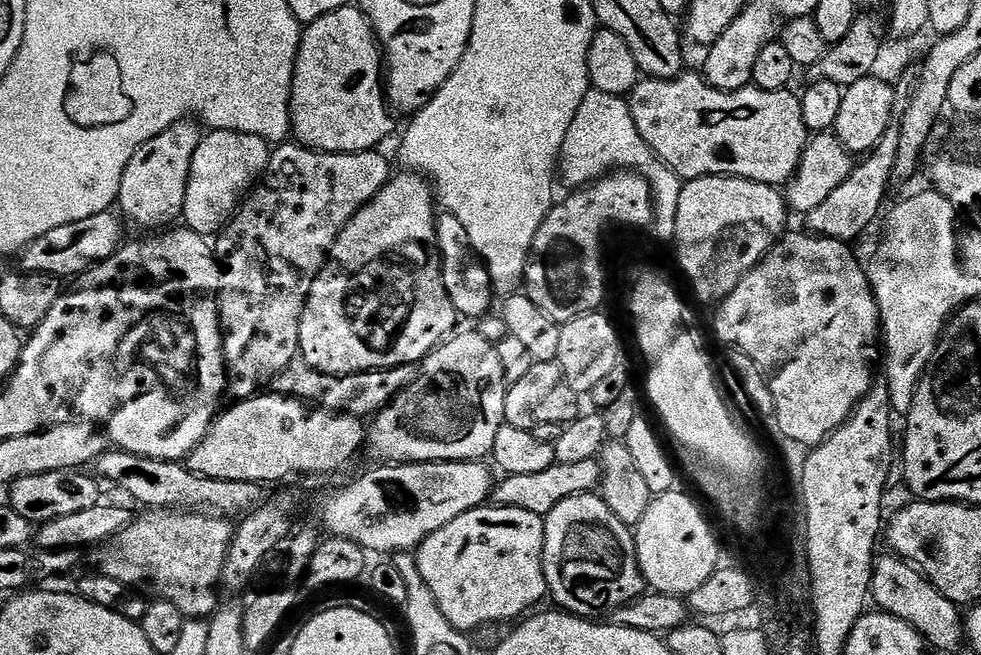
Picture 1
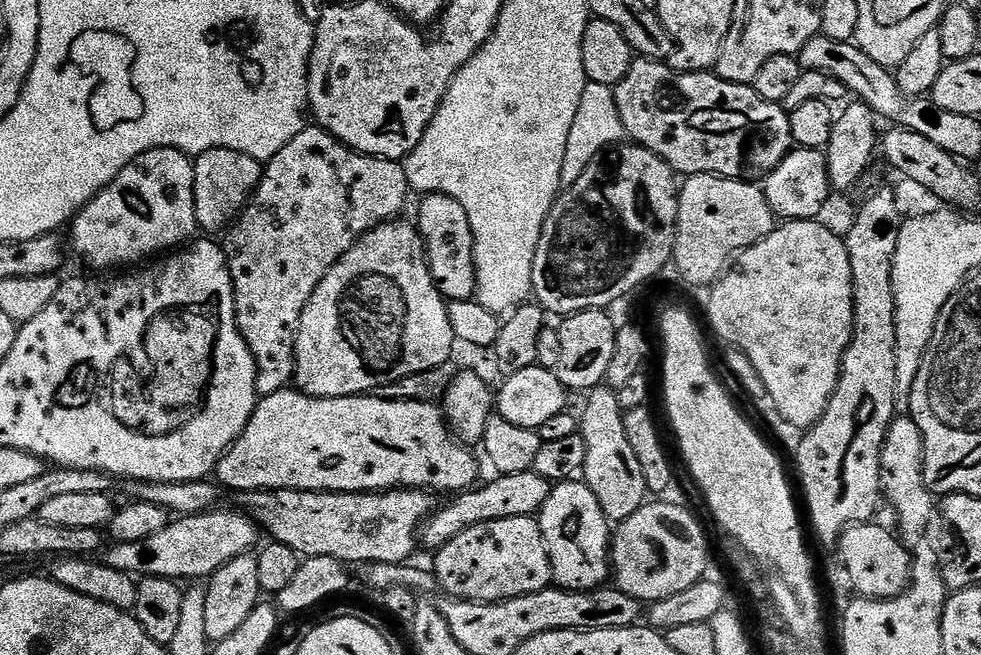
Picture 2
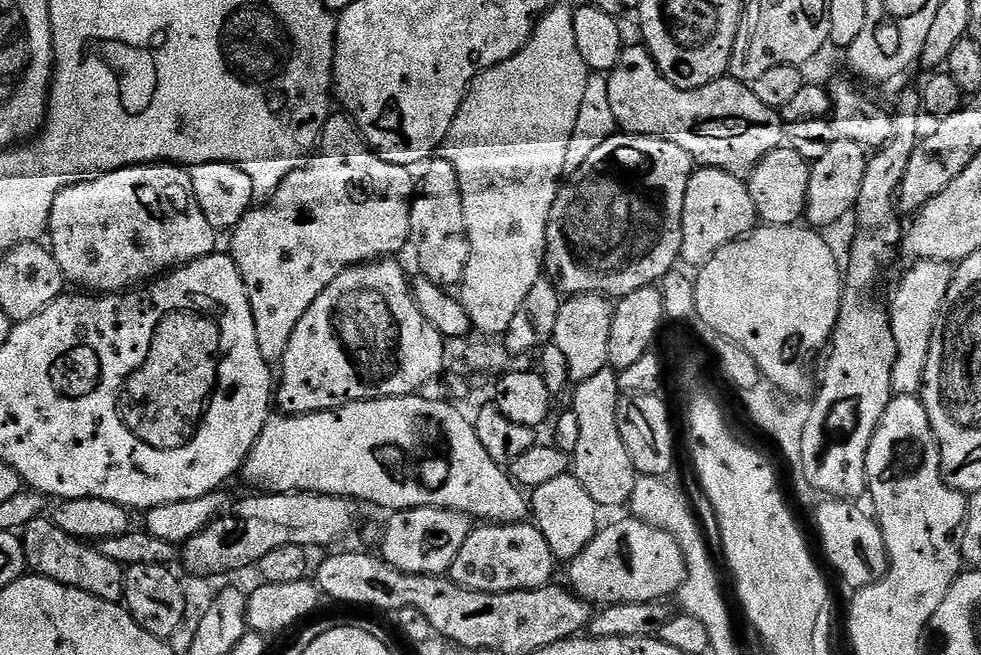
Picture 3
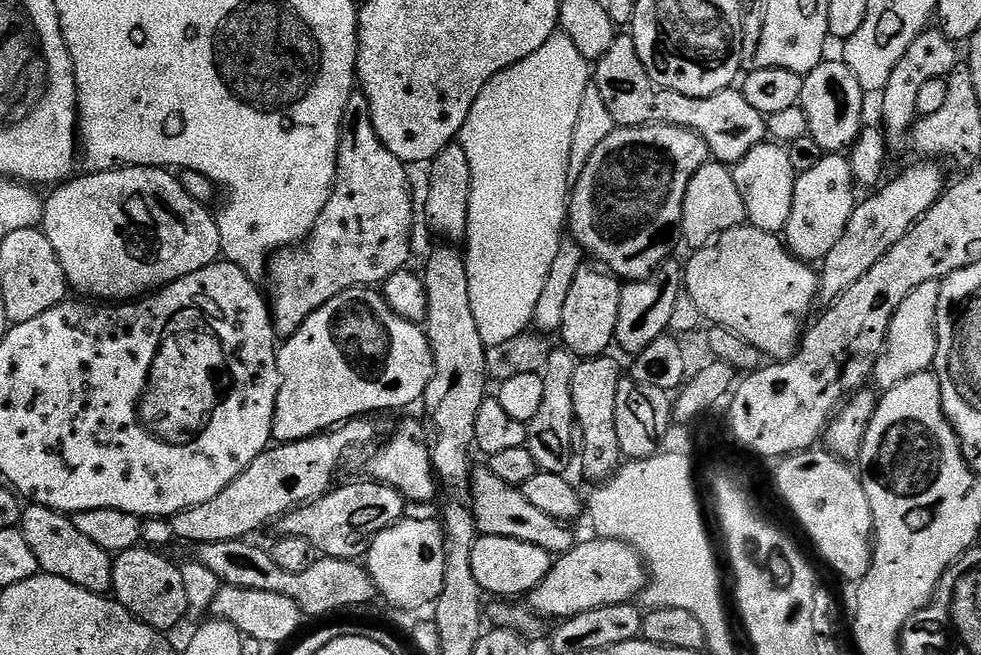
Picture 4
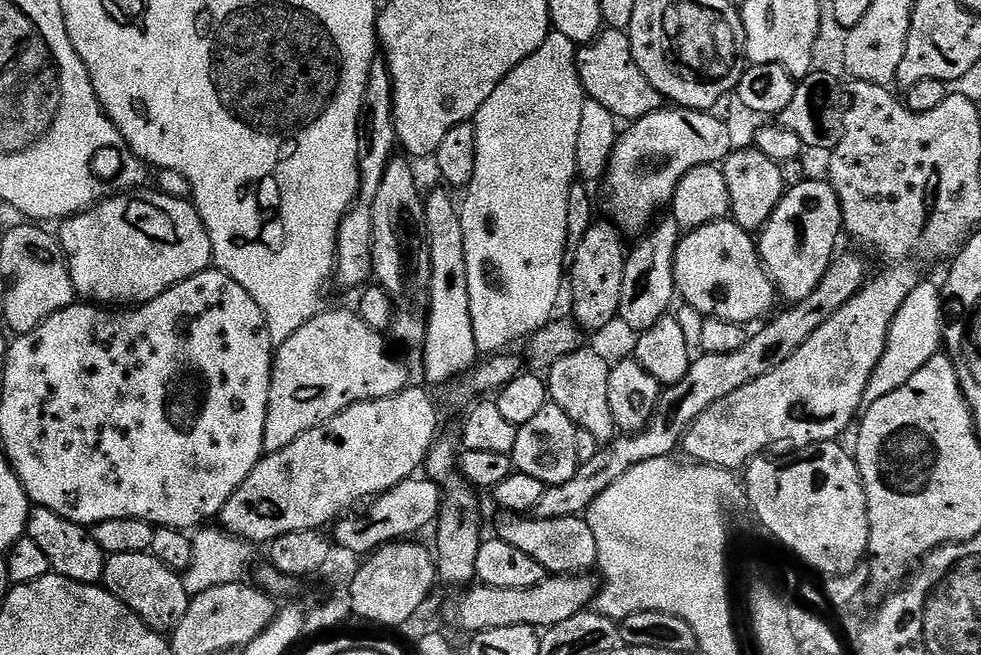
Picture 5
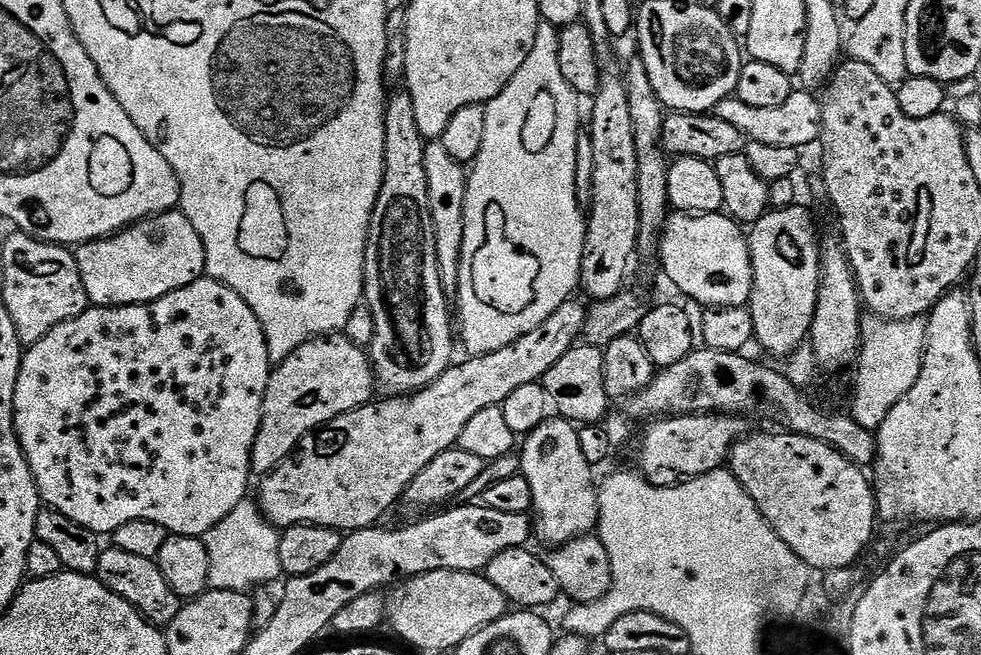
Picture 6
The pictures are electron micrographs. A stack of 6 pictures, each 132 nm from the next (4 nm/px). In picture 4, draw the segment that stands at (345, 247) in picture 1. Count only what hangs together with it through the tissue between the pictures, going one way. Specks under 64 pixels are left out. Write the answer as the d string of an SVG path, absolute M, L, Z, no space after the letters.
M372 286L346 290L342 294L330 298L330 302L326 302L326 306L314 310L314 314L310 314L310 318L306 318L306 322L302 322L300 329L279 345L276 353L276 365L280 371L280 389L274 410L272 438L273 441L281 444L289 444L295 440L309 440L312 436L327 433L339 425L347 424L350 420L371 417L373 415L371 412L392 412L395 408L408 408L411 404L419 405L424 399L426 386L434 374L434 358L427 331L421 325L407 321L406 318L395 313L384 300L383 295Z

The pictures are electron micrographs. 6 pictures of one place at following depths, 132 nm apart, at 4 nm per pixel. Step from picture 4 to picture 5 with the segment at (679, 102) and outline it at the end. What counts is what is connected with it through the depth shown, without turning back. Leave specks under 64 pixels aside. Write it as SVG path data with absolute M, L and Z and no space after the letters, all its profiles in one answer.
M605 27L591 44L581 47L577 51L576 69L584 87L585 97L594 102L602 102L602 106L606 106L606 110L610 110L610 114L614 114L617 121L631 122L633 120L641 120L646 114L659 112L661 108L665 107L666 101L664 97L654 86L650 86L646 74L642 74L642 70L634 58L634 50L630 46L630 38L627 31Z

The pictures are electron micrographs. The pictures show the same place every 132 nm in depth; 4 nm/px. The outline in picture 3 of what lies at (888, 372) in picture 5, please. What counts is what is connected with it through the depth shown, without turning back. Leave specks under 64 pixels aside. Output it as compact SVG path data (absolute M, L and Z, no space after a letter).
M918 260L911 265L912 269L900 280L896 288L896 297L890 303L890 315L892 329L894 330L894 342L896 343L896 361L894 362L894 374L892 375L892 391L898 396L915 396L923 389L924 371L926 370L926 358L930 354L930 342L936 320L940 316L940 307L946 298L946 290L950 290L953 265L934 262L933 260Z

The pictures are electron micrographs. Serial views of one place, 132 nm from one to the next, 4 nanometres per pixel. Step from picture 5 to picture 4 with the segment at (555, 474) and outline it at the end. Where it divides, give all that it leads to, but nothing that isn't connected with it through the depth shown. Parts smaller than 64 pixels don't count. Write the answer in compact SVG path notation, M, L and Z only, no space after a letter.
M556 346L551 349L549 360L546 362L542 375L542 407L538 414L528 423L527 447L530 454L534 454L534 462L541 472L550 474L564 474L568 467L574 464L574 441L578 436L576 415L574 414L574 394L572 393L572 379L578 363L567 348Z

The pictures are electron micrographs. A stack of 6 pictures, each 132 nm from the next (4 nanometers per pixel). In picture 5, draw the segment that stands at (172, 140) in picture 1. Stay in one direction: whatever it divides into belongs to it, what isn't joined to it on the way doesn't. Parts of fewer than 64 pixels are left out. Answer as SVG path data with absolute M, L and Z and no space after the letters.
M129 190L118 196L107 197L101 200L99 204L95 204L92 208L85 210L85 212L80 212L77 216L68 217L67 220L59 225L58 239L60 246L64 250L64 257L68 259L70 278L74 282L77 297L81 301L91 302L97 306L139 306L148 304L154 298L161 296L166 290L186 282L186 278L194 278L194 274L207 272L213 267L210 234L206 230L203 218L198 214L196 205L179 196L168 196L165 192L159 190L153 190L153 192L144 191Z

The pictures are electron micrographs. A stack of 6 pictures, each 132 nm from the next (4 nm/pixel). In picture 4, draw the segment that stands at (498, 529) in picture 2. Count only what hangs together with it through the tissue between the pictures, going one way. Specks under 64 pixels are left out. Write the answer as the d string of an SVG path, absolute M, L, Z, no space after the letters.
M477 535L474 550L470 550L470 567L474 570L474 582L478 582L481 593L492 595L492 598L524 598L528 593L550 574L554 563L553 553L542 550L542 546L530 546L530 542L518 542L518 538L505 536Z

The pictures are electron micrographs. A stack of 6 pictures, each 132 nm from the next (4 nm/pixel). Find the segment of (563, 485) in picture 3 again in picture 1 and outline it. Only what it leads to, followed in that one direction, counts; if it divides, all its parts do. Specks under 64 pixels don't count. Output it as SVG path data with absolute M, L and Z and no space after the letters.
M599 494L566 498L566 502L558 502L558 506L544 517L544 577L548 583L548 596L556 599L563 611L585 618L600 618L603 612L611 614L615 608L629 604L646 592L636 557L633 529L620 521L618 514L606 506L604 497Z

